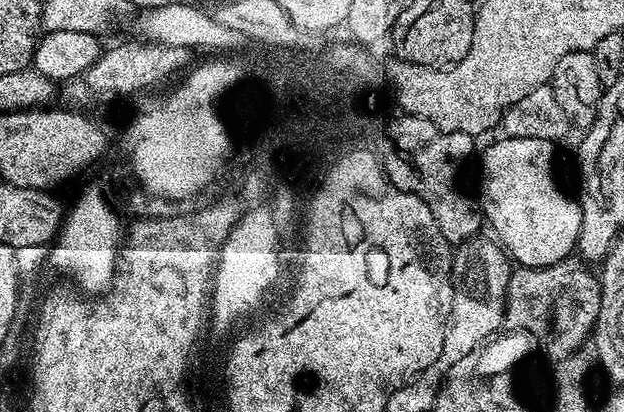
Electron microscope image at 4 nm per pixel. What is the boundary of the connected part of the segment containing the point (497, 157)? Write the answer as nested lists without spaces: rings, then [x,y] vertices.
[[[501,137],[498,143],[493,143],[485,151],[485,156],[481,159],[481,203],[479,199],[479,207],[483,212],[483,219],[486,224],[493,226],[495,238],[498,243],[505,249],[506,255],[514,264],[523,267],[546,267],[547,265],[555,265],[559,261],[570,258],[574,254],[577,238],[581,232],[581,204],[576,198],[568,199],[563,192],[557,188],[557,183],[553,180],[553,150],[554,144],[548,143],[545,139],[536,139],[535,137],[519,137],[511,139]]]

